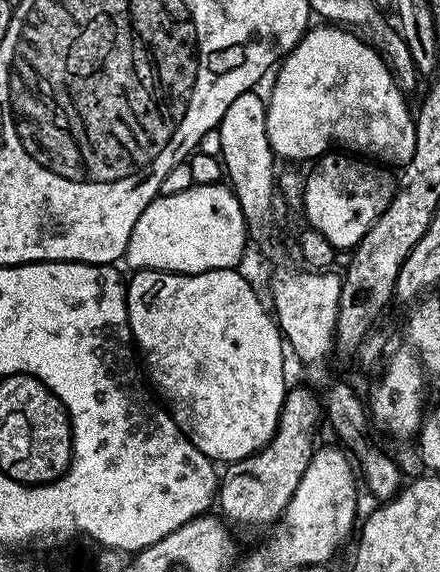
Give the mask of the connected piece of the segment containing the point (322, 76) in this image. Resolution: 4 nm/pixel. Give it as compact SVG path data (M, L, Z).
M340 25L320 26L324 27L313 26L305 31L295 49L284 56L279 64L280 72L279 67L275 72L276 84L272 92L267 92L266 133L273 156L315 161L331 148L328 146L335 135L344 135L344 143L349 147L349 152L371 157L384 165L408 163L414 153L416 121L413 112L408 112L405 92L400 90L392 70L372 46L351 30Z

